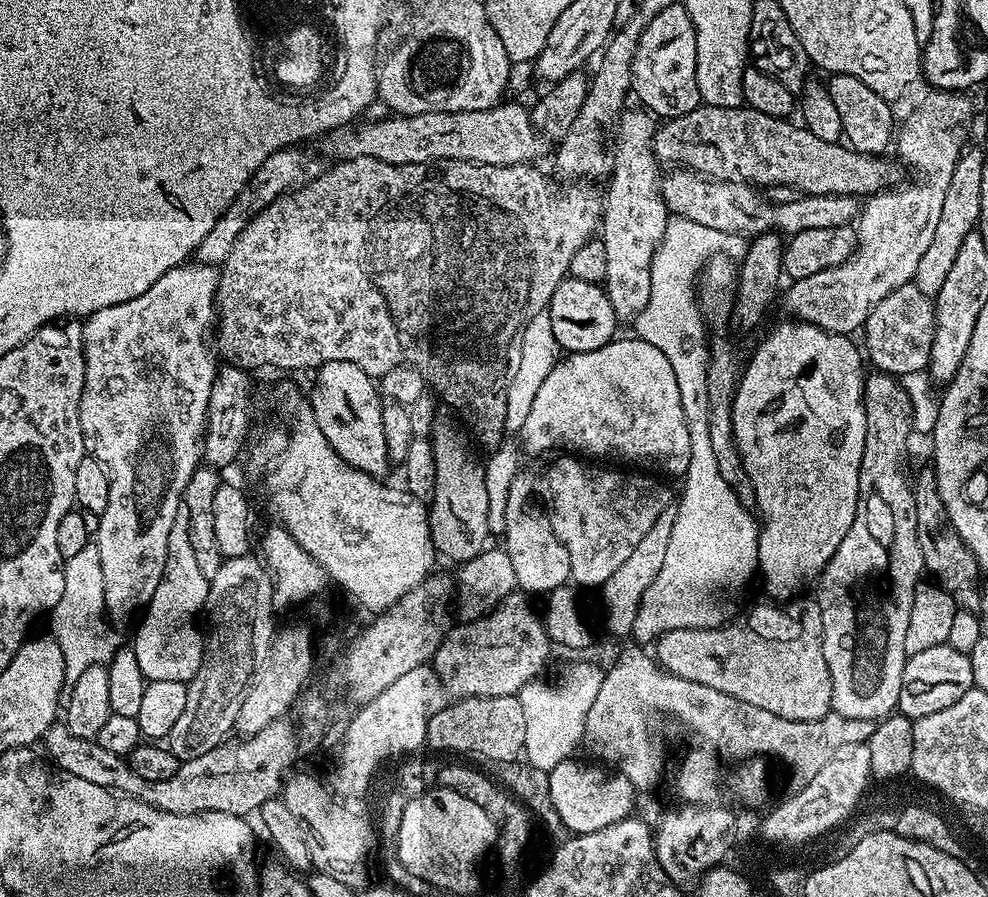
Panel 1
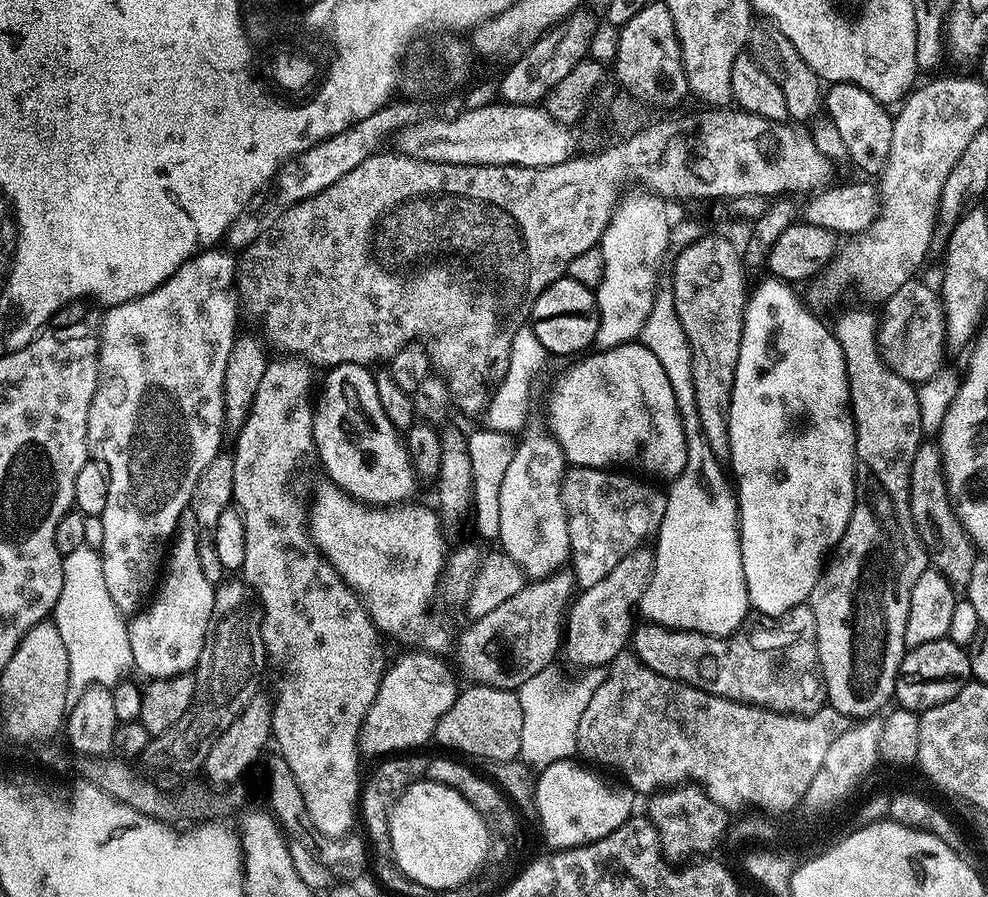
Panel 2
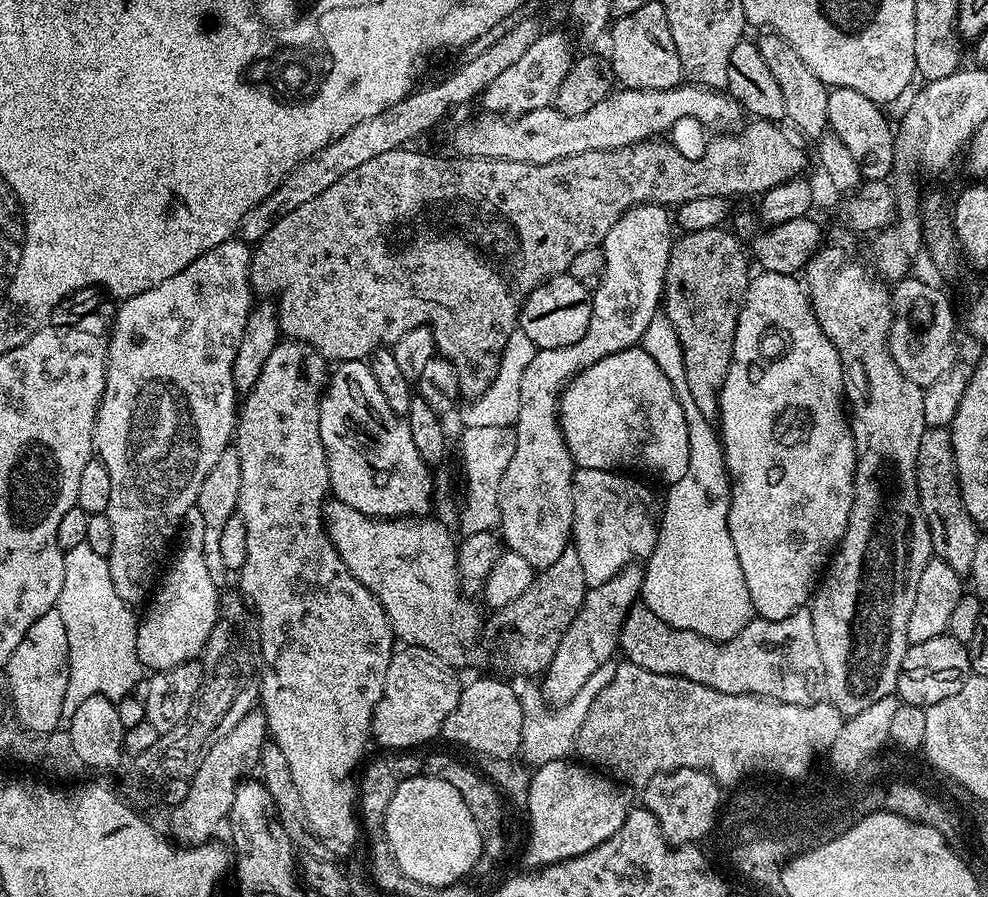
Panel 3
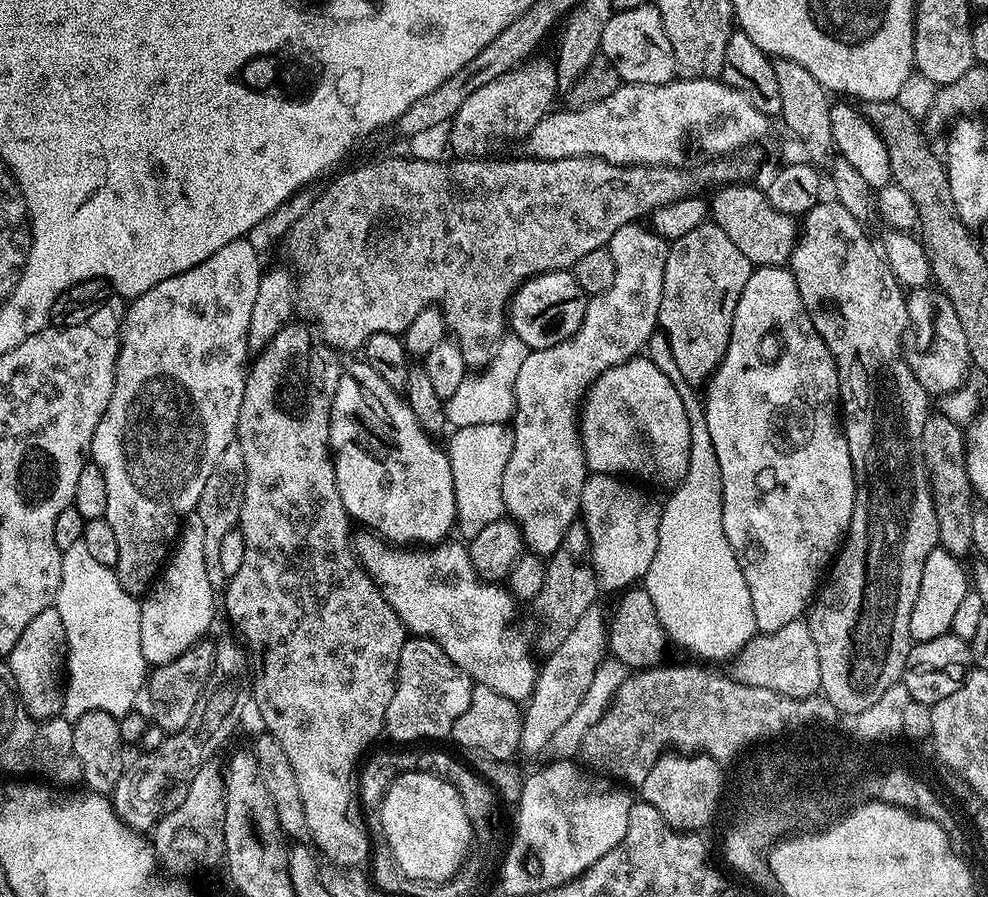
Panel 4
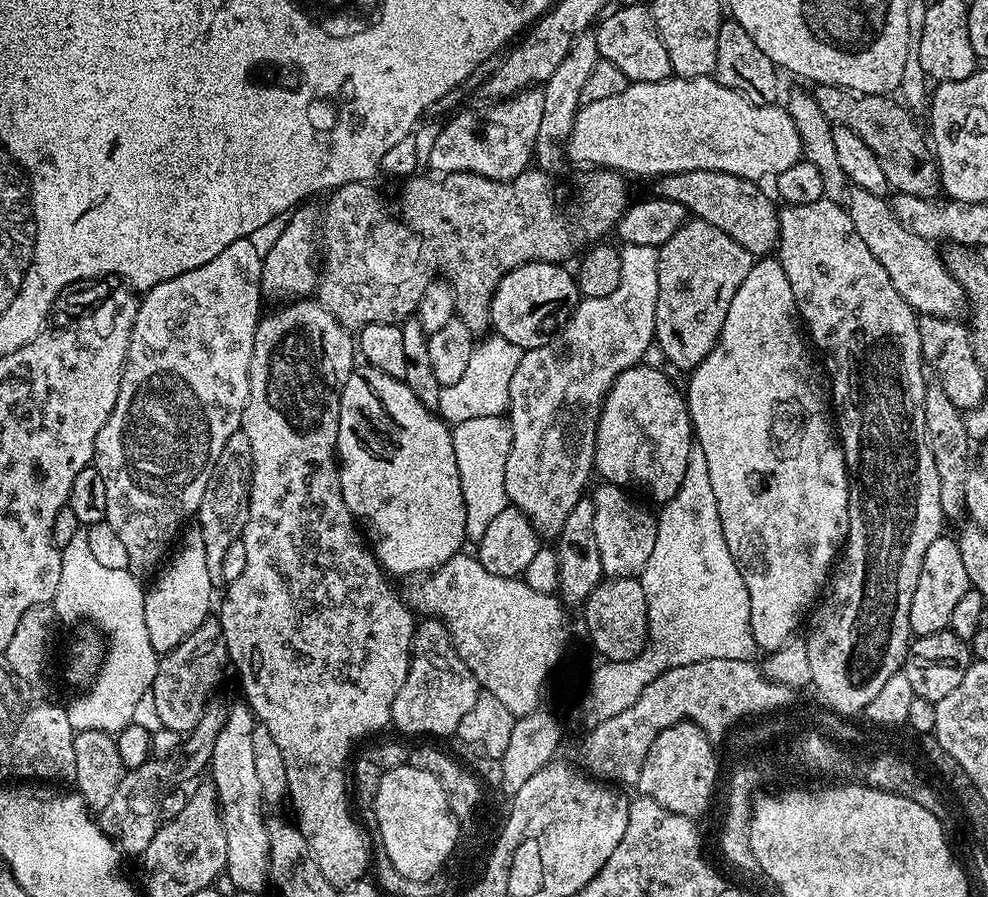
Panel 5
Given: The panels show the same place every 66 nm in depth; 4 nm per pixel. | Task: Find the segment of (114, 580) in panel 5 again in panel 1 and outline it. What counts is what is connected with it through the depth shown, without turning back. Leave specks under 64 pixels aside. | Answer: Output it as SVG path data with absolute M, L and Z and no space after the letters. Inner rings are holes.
M95 543L74 554L74 558L64 561L64 585L62 598L52 607L50 613L52 629L50 635L58 642L64 659L64 683L71 686L78 682L78 674L86 666L107 665L116 653L118 641L111 632L104 610L104 583L102 582L102 562Z

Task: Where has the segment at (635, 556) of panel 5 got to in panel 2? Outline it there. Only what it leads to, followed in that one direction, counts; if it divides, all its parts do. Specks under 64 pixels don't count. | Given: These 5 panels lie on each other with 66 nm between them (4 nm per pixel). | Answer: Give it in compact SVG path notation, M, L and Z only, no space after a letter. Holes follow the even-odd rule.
M569 467L564 473L564 481L560 486L560 497L566 510L568 529L570 530L570 571L576 575L576 583L581 589L595 586L636 548L645 543L644 540L655 537L660 530L660 523L666 514L667 495L655 488L655 483L647 484L639 475L629 474L624 470L606 468Z

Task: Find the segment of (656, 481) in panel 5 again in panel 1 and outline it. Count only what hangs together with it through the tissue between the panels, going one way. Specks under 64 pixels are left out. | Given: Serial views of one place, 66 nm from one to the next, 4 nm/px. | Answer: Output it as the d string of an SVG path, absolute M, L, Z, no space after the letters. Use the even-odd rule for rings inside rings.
M613 338L598 350L574 352L556 361L534 397L526 422L522 422L519 443L522 448L524 443L528 452L548 452L551 448L560 448L556 450L579 454L584 458L605 456L608 462L625 460L628 463L625 465L647 470L660 478L683 477L690 466L690 434L686 430L674 370L670 370L670 362L666 362L666 354L662 354L658 346L650 346L650 342L639 338L620 339Z

